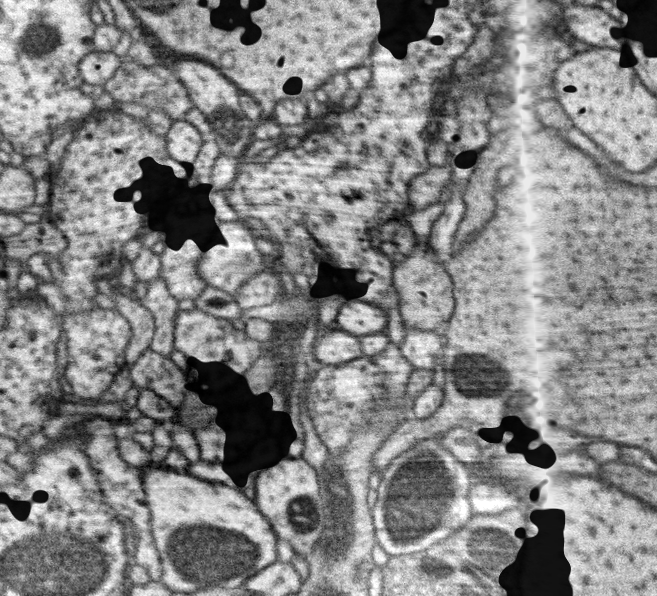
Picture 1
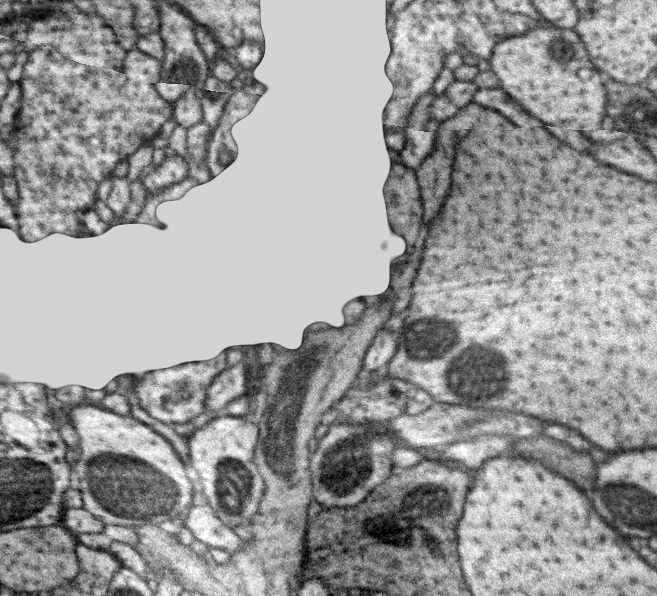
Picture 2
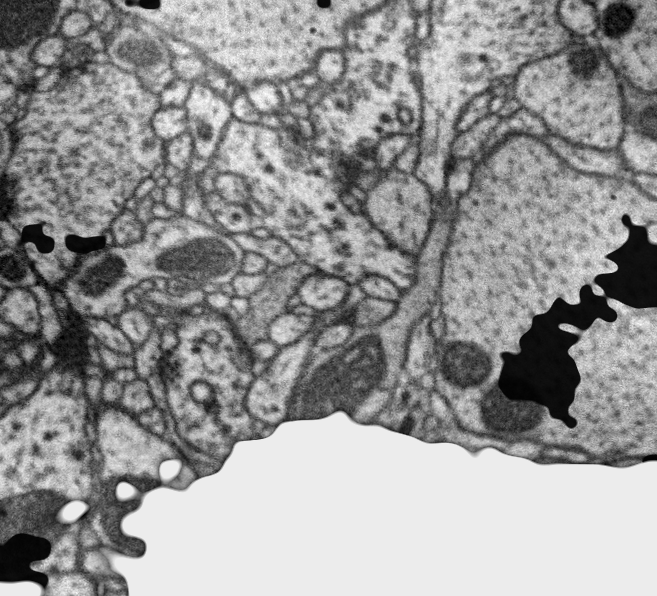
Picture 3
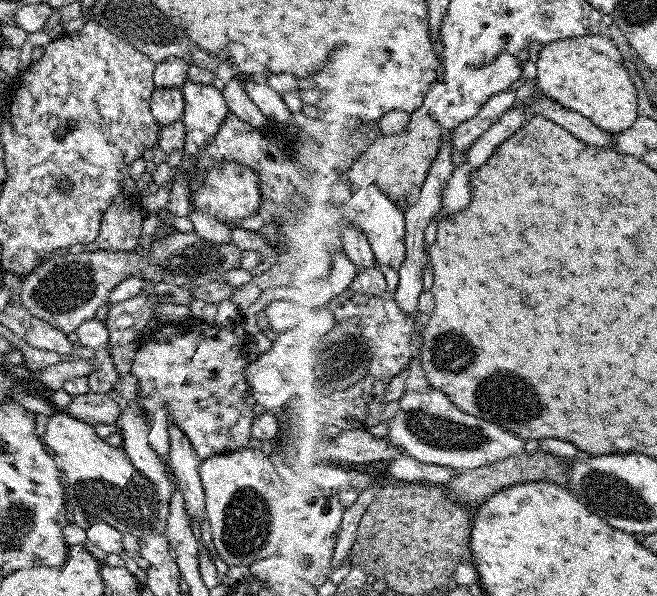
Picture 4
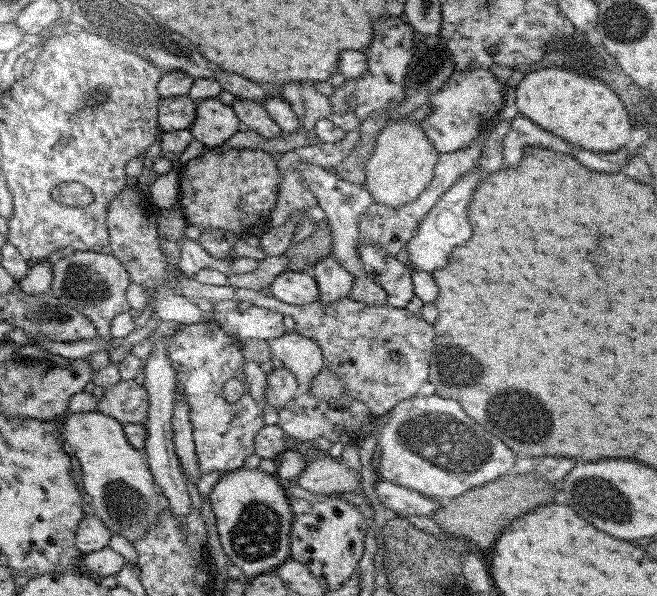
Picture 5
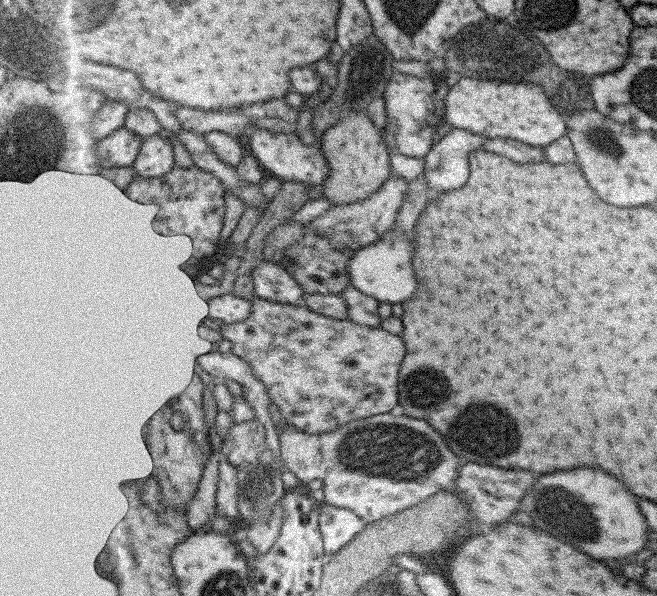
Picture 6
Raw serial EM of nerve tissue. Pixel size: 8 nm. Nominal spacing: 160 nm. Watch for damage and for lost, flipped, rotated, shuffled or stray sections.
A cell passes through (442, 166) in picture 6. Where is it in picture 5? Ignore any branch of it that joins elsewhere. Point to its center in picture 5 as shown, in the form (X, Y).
(525, 132)

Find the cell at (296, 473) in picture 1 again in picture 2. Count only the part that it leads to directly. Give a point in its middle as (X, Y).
(223, 453)

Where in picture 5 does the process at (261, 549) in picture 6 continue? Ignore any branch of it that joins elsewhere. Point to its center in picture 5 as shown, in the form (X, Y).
(325, 476)

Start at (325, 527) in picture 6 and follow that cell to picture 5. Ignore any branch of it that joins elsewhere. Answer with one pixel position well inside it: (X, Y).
(402, 501)

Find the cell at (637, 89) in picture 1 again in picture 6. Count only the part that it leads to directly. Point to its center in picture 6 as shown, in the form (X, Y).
(520, 111)

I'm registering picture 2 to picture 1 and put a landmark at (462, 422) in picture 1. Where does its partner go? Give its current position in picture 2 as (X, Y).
(407, 383)

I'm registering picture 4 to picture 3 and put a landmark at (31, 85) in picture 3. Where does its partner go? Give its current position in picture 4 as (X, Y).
(32, 51)

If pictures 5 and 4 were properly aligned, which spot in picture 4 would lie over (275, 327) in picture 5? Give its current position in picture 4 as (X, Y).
(283, 312)

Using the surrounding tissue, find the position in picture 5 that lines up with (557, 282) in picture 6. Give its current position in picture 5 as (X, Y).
(606, 289)

